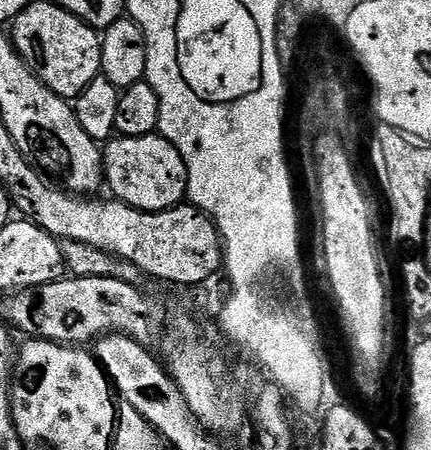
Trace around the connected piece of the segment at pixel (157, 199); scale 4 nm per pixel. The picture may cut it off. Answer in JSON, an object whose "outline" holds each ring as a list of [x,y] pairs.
{"outline":[[[159,133],[113,138],[102,154],[106,187],[121,203],[128,203],[140,211],[165,211],[167,207],[177,206],[188,194],[186,165],[178,149]]]}

